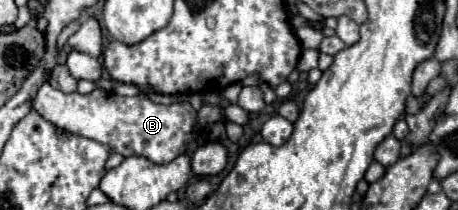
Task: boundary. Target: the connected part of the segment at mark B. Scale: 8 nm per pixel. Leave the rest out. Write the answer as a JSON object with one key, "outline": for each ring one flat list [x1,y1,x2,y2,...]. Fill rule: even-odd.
{"outline":[[44,82,34,98,34,110,58,128,102,142,112,152,118,152,124,158,138,154,150,158,156,164,164,164,174,160,184,150,196,150,202,144,202,138,192,136,196,112,188,102,164,106,138,96,118,96,102,88,96,88,86,96,78,92,62,94,60,90,54,90,48,82]]}

